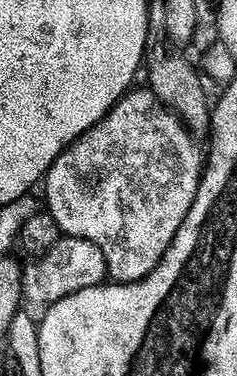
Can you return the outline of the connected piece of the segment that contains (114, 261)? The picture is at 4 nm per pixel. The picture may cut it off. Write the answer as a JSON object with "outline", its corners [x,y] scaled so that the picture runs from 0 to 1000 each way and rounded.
{"outline":[[[561,237],[489,287],[228,428],[194,468],[194,561],[295,636],[359,636],[414,652],[456,707],[456,731],[498,753],[578,753],[650,718],[717,662],[751,609],[827,540],[869,423],[827,394],[831,372],[633,237]]]}

